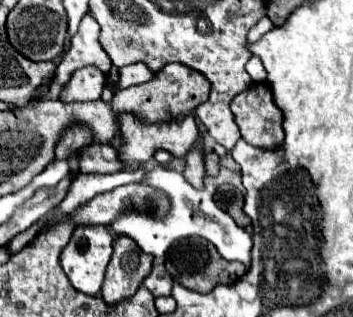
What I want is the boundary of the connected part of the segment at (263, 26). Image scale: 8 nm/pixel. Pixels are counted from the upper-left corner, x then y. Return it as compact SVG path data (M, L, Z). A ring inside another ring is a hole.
M268 17L260 19L260 21L258 21L258 23L256 23L256 25L250 29L250 33L248 33L248 43L250 43L250 45L254 45L254 43L256 43L256 41L258 41L258 39L264 35L264 33L268 33L268 31L273 28L274 25L272 21L268 19Z

